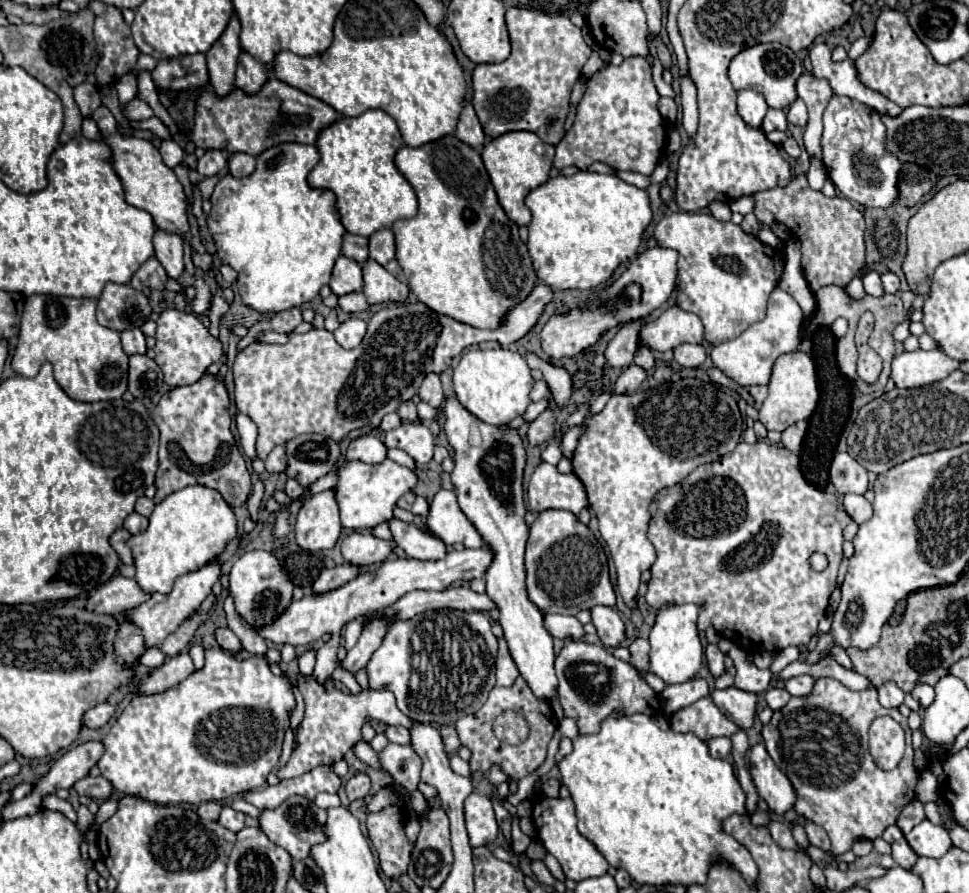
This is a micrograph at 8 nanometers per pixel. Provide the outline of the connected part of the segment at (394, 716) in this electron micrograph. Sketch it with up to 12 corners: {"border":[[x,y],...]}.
{"border":[[298,676],[300,746],[278,778],[334,764],[366,720],[410,729],[390,690],[342,694]]}

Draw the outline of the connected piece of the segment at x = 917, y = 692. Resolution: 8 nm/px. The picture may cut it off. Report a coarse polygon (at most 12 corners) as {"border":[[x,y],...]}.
{"border":[[918,684],[912,690],[912,698],[922,708],[934,700],[934,688],[928,684]]}

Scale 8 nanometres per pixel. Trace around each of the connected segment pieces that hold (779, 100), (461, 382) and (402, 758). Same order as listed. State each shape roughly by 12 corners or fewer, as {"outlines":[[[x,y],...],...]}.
{"outlines":[[[778,42],[732,58],[736,90],[760,92],[770,108],[798,98],[802,62]],[[468,350],[454,368],[460,404],[502,426],[530,404],[518,352]],[[410,746],[378,752],[380,770],[400,794],[418,786],[420,756]]]}

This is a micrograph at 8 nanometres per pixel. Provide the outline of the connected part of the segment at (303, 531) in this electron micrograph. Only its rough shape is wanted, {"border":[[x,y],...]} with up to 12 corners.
{"border":[[334,492],[308,498],[296,518],[296,544],[322,552],[340,536]]}

